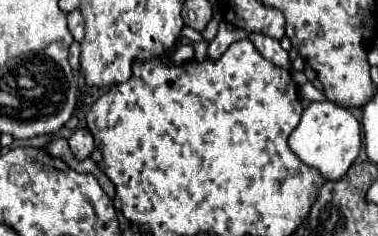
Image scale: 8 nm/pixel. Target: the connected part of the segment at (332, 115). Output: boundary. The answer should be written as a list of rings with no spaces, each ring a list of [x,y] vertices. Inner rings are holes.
[[[331,101],[311,103],[293,133],[289,135],[289,149],[309,167],[317,169],[325,179],[343,179],[361,151],[361,125],[351,111],[333,105]]]

